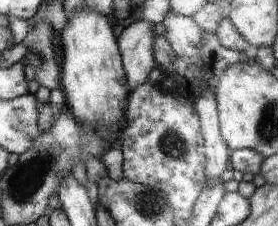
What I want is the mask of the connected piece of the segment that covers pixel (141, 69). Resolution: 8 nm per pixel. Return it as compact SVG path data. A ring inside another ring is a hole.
M137 20L123 28L120 37L121 53L124 55L125 73L133 89L148 81L149 73L155 68L153 24Z

